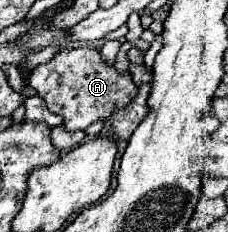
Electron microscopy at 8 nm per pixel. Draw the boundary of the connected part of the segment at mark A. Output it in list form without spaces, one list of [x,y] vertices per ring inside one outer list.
[[[65,49],[55,53],[55,57],[43,66],[32,70],[28,84],[45,99],[49,111],[61,115],[65,131],[85,129],[95,121],[111,119],[111,115],[129,105],[137,87],[131,81],[131,75],[117,73],[109,63],[103,63],[97,49]]]

